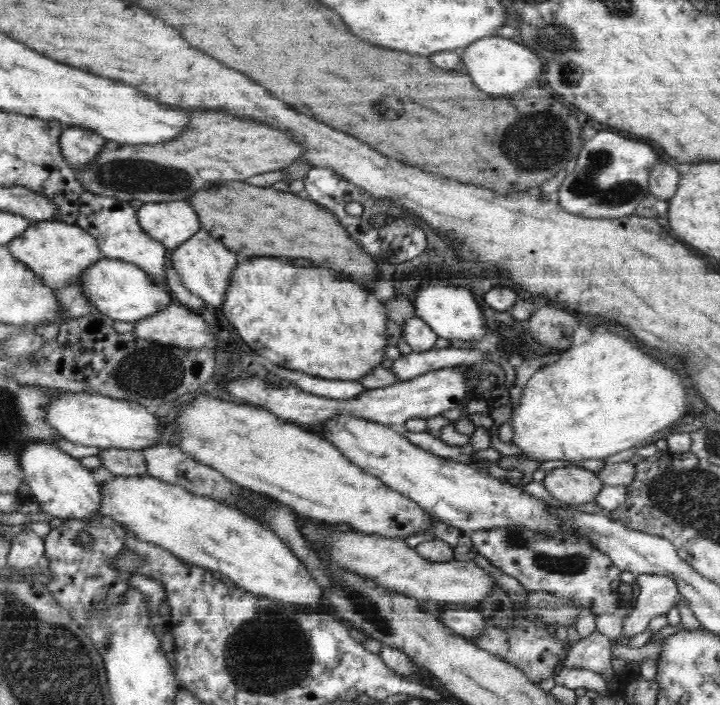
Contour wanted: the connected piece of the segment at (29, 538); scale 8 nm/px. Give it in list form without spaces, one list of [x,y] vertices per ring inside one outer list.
[[[27,527],[11,540],[11,549],[7,556],[8,567],[14,571],[33,568],[44,555],[45,541]]]

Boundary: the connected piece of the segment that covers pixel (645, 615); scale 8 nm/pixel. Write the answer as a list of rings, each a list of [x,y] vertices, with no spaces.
[[[660,574],[636,575],[634,605],[629,608],[621,636],[631,638],[646,632],[650,621],[674,608],[681,598],[674,579]]]

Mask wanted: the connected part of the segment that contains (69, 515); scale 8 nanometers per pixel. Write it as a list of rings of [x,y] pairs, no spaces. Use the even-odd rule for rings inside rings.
[[[28,444],[22,450],[21,462],[21,474],[32,491],[33,499],[41,511],[54,516],[55,523],[101,517],[102,486],[93,471],[84,468],[79,460],[52,444]]]

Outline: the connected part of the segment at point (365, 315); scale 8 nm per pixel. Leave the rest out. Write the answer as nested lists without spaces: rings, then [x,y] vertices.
[[[278,258],[244,260],[238,268],[233,268],[233,274],[220,305],[222,314],[238,330],[240,338],[272,364],[284,364],[288,370],[304,370],[313,377],[358,381],[385,359],[387,312],[383,302],[372,292],[362,290],[362,286],[336,280],[326,270],[298,268]]]

